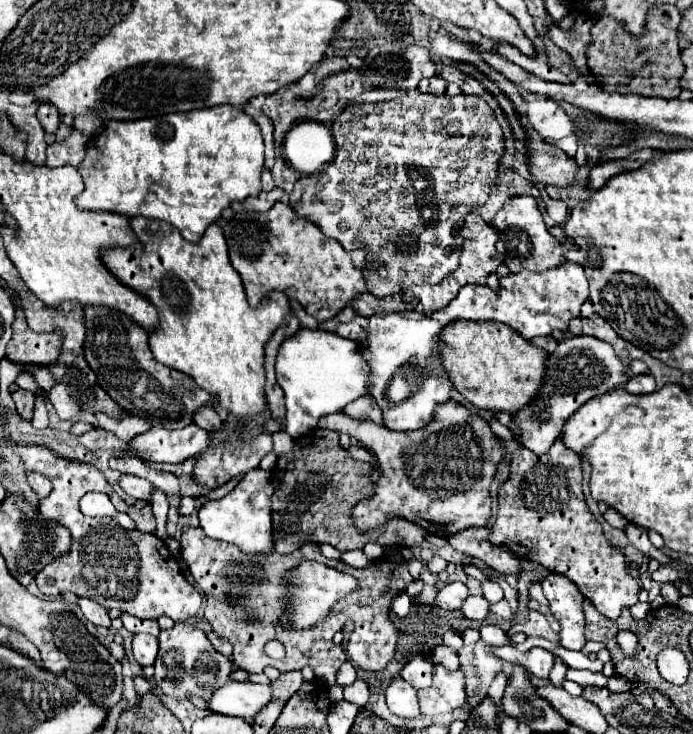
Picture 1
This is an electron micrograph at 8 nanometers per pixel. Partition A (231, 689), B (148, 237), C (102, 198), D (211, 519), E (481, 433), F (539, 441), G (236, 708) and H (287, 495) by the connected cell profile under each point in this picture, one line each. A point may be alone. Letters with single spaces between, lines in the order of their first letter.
A G
B
C
D
E
F
H

